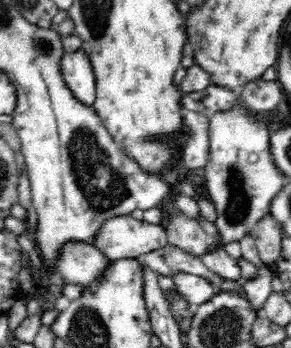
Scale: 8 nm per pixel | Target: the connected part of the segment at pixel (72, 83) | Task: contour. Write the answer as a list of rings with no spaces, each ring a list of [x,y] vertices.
[[[82,49],[66,52],[60,61],[60,70],[66,88],[83,105],[93,106],[96,101],[96,77],[91,62]]]

